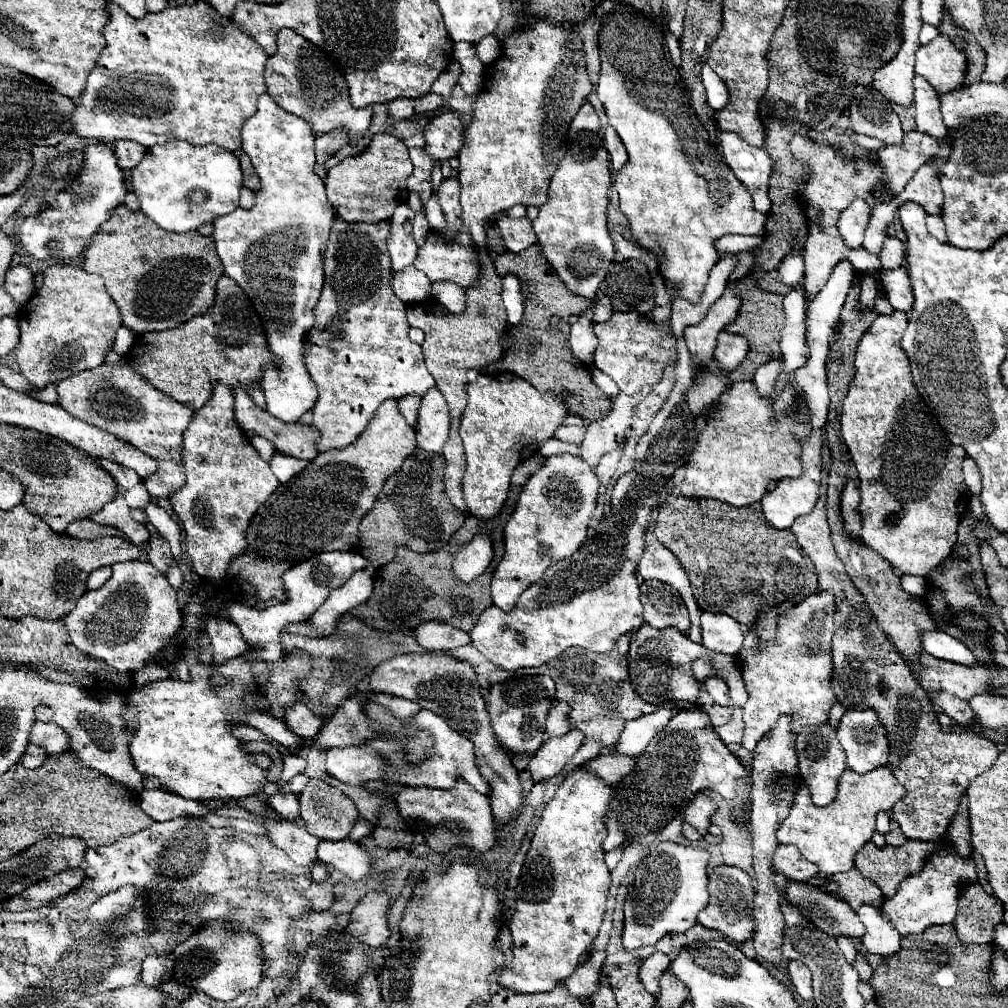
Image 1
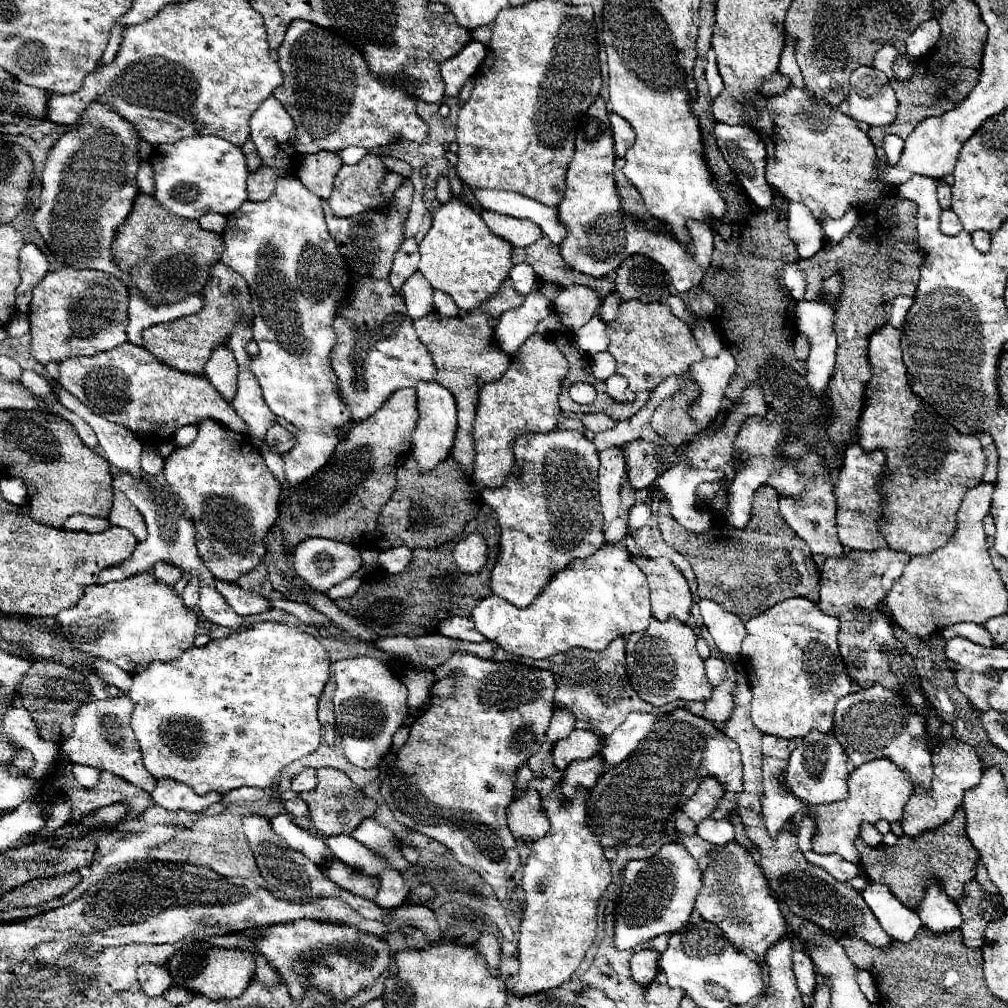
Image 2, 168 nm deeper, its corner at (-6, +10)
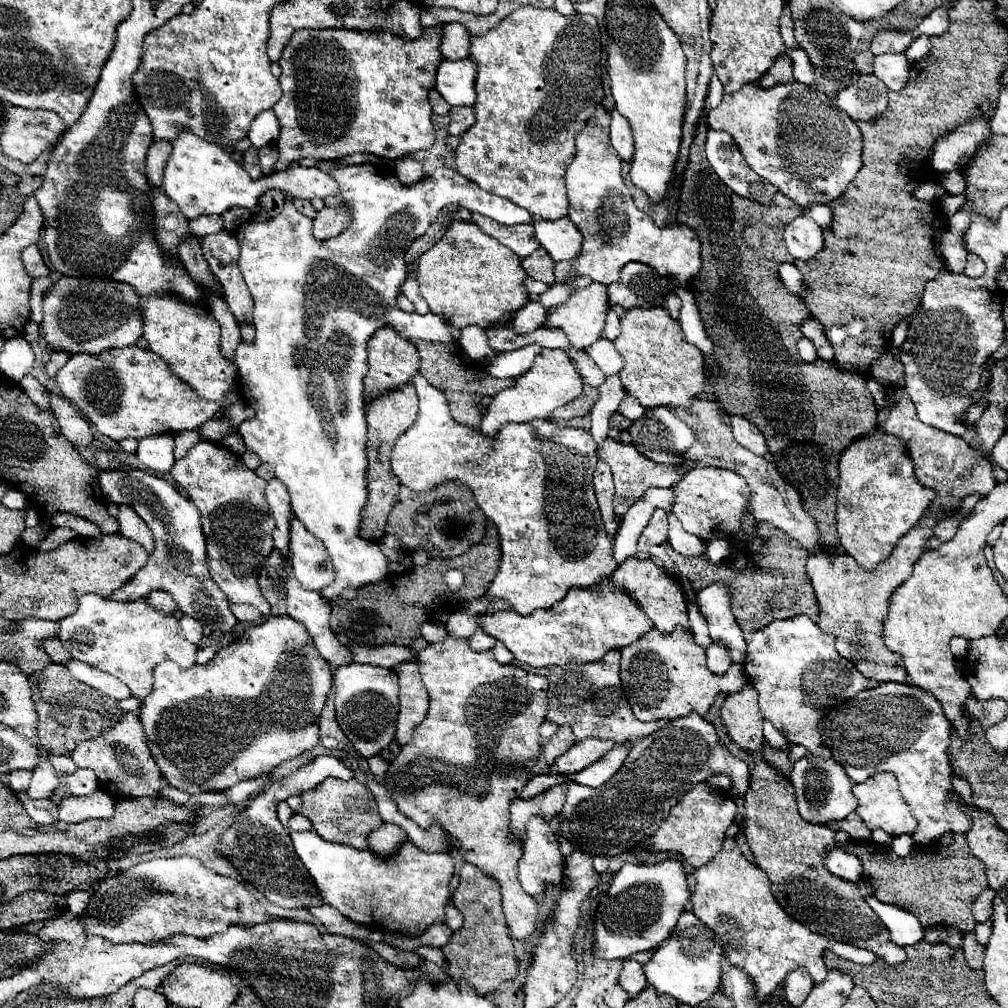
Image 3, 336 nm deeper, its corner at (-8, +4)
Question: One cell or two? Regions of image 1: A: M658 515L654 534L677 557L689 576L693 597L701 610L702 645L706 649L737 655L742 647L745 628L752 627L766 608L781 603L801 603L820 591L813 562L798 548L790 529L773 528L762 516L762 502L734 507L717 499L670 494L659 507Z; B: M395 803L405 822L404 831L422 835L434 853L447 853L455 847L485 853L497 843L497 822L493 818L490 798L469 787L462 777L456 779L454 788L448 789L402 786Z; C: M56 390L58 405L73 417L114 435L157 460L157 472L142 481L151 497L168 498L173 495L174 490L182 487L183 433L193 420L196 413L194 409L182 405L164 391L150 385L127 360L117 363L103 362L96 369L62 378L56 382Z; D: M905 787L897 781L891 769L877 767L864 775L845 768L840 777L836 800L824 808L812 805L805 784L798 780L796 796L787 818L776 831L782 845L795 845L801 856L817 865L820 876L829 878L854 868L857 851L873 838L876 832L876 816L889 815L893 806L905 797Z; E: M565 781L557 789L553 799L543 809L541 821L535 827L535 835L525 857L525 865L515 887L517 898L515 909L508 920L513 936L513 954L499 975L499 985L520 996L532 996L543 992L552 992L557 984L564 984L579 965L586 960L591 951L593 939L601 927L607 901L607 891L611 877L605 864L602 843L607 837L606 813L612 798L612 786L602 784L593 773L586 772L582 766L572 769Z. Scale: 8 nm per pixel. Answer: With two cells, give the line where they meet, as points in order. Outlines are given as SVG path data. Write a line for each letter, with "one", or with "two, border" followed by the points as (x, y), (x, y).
A: two, border (701, 612), (724, 613), (745, 627)
B: one
C: one
D: one
E: one

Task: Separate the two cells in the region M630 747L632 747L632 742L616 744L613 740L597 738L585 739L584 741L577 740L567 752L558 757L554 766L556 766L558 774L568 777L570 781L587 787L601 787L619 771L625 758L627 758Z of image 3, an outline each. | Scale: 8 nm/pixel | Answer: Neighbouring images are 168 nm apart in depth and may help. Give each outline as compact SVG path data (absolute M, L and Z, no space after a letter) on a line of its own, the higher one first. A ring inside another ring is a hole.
M597 738L585 739L584 741L577 740L567 752L558 757L554 766L556 766L558 774L568 777L589 767L596 761L600 761L615 746L616 743L613 740Z
M632 742L616 744L600 761L596 761L578 773L568 776L569 780L579 783L579 785L594 788L605 785L625 762L630 747L632 747Z

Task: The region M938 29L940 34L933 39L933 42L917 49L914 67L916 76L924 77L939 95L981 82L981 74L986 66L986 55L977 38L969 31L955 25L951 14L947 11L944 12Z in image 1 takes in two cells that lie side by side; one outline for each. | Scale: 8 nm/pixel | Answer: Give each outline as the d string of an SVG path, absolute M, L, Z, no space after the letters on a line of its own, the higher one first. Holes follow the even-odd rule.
M944 12L943 19L938 25L940 34L949 38L956 49L964 53L967 61L963 87L969 87L974 83L981 82L981 74L986 66L986 55L979 45L977 38L969 31L955 25L951 14Z
M939 34L933 42L919 46L914 73L924 77L933 89L943 95L963 85L967 61L952 41Z

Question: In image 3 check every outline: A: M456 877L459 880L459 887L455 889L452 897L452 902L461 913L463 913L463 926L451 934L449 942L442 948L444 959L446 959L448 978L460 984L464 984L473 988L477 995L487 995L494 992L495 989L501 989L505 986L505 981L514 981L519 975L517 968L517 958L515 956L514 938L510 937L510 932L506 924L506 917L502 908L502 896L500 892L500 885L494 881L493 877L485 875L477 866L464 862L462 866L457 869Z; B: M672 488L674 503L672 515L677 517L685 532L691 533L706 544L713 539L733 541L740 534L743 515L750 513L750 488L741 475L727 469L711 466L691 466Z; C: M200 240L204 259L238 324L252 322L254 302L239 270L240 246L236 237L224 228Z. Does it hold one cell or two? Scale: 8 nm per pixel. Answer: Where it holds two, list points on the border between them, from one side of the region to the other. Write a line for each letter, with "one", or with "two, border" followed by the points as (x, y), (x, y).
A: one
B: one
C: one

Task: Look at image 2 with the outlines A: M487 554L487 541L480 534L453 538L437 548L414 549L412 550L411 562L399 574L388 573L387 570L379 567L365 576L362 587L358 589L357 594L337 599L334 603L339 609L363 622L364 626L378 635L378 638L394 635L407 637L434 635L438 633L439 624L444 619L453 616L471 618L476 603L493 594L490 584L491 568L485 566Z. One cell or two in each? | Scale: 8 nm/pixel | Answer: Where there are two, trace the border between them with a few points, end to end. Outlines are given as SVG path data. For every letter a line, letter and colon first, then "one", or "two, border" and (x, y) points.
A: two, border (459, 538), (452, 549), (452, 559), (456, 566), (466, 573), (476, 572), (484, 567)

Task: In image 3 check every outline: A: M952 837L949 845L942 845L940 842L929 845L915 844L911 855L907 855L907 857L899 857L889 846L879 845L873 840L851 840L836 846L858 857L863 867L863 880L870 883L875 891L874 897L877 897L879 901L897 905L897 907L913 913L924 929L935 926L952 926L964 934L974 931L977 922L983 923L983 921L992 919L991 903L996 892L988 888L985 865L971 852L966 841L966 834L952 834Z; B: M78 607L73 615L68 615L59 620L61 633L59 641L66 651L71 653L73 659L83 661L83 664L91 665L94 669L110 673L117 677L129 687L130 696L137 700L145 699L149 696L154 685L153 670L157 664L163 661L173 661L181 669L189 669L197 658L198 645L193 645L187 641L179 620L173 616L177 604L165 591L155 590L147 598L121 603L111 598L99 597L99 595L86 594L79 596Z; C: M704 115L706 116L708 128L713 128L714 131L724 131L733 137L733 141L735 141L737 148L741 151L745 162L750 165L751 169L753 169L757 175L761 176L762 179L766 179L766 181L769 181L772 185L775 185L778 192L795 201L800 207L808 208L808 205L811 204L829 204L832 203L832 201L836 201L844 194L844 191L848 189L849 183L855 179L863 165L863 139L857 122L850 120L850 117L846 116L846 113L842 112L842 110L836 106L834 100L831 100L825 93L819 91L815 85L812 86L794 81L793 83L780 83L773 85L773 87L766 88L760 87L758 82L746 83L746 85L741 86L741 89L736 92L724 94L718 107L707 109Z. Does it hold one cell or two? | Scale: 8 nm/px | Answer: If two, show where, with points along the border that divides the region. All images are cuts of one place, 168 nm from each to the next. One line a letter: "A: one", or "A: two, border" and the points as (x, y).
A: two, border (987, 888), (972, 902), (972, 915), (977, 921)
B: two, border (146, 598), (145, 600), (158, 611), (172, 616)
C: one

